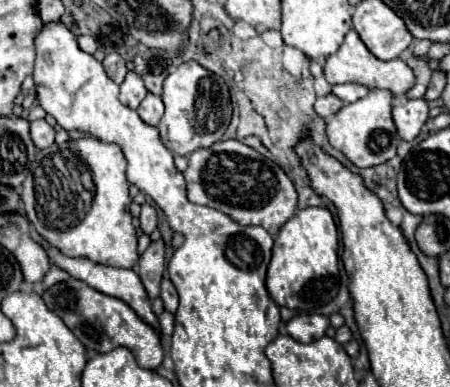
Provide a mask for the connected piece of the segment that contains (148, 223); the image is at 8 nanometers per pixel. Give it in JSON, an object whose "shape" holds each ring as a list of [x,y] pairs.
{"shape":[[[148,203],[142,205],[142,213],[140,213],[140,227],[144,233],[152,233],[156,229],[156,223],[158,223],[158,215],[156,215],[156,209]]]}

